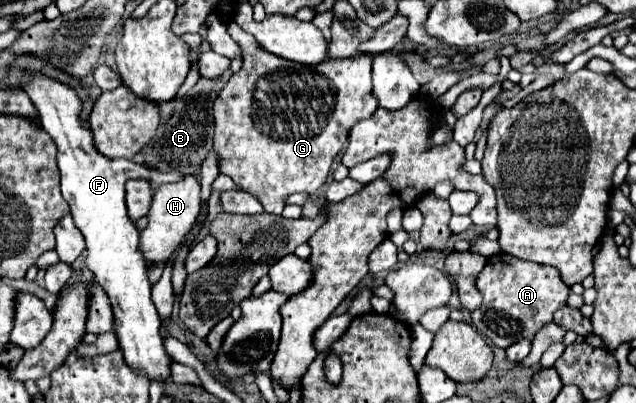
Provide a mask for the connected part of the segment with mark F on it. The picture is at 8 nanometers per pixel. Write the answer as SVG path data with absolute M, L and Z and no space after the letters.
M27 71L23 89L33 101L43 129L57 145L61 193L71 207L75 225L85 237L87 267L93 271L95 281L111 299L119 349L123 351L127 365L131 365L135 371L147 375L149 379L159 377L161 381L169 381L171 359L163 349L163 339L159 335L161 321L151 301L151 283L147 279L145 261L139 257L139 231L127 215L125 183L129 179L147 179L159 187L163 183L177 181L181 173L149 171L135 159L109 159L101 155L95 149L91 127L87 127L79 117L83 111L83 101L71 85Z

